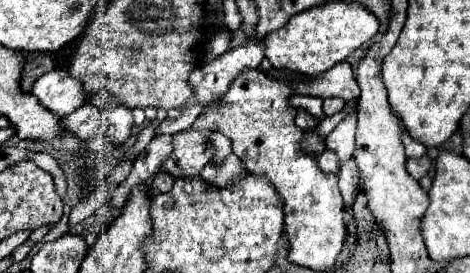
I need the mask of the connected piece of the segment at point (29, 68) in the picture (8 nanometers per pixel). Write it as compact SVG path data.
M30 54L30 58L26 58L26 64L22 68L22 76L20 76L20 90L22 92L30 92L32 82L36 78L40 78L42 74L50 72L54 68L54 62L48 54Z

